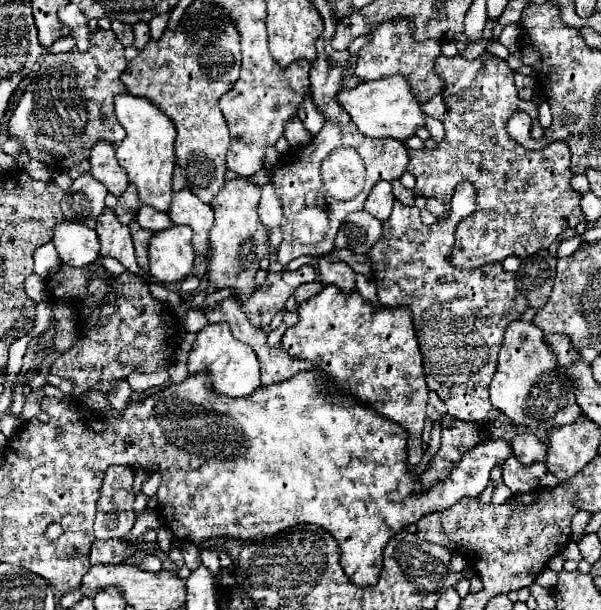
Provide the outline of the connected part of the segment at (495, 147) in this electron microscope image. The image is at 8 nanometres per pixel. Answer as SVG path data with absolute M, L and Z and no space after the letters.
M483 54L477 60L465 60L463 56L445 58L439 56L435 62L435 74L443 80L443 98L447 106L447 114L443 118L445 126L445 140L437 144L433 150L411 150L407 172L417 178L415 194L423 198L437 198L447 204L453 198L457 184L471 182L477 192L477 206L475 212L465 216L457 224L455 244L449 254L449 262L461 270L473 270L483 264L501 262L507 256L527 258L539 250L547 250L555 238L567 230L575 228L579 222L585 220L579 200L581 196L571 196L571 168L569 168L569 148L565 146L545 146L539 152L529 152L515 140L507 136L507 120L515 112L525 112L533 118L533 132L537 138L543 136L543 128L537 122L537 104L525 102L517 98L517 88L513 82L513 70L509 64L493 54Z

